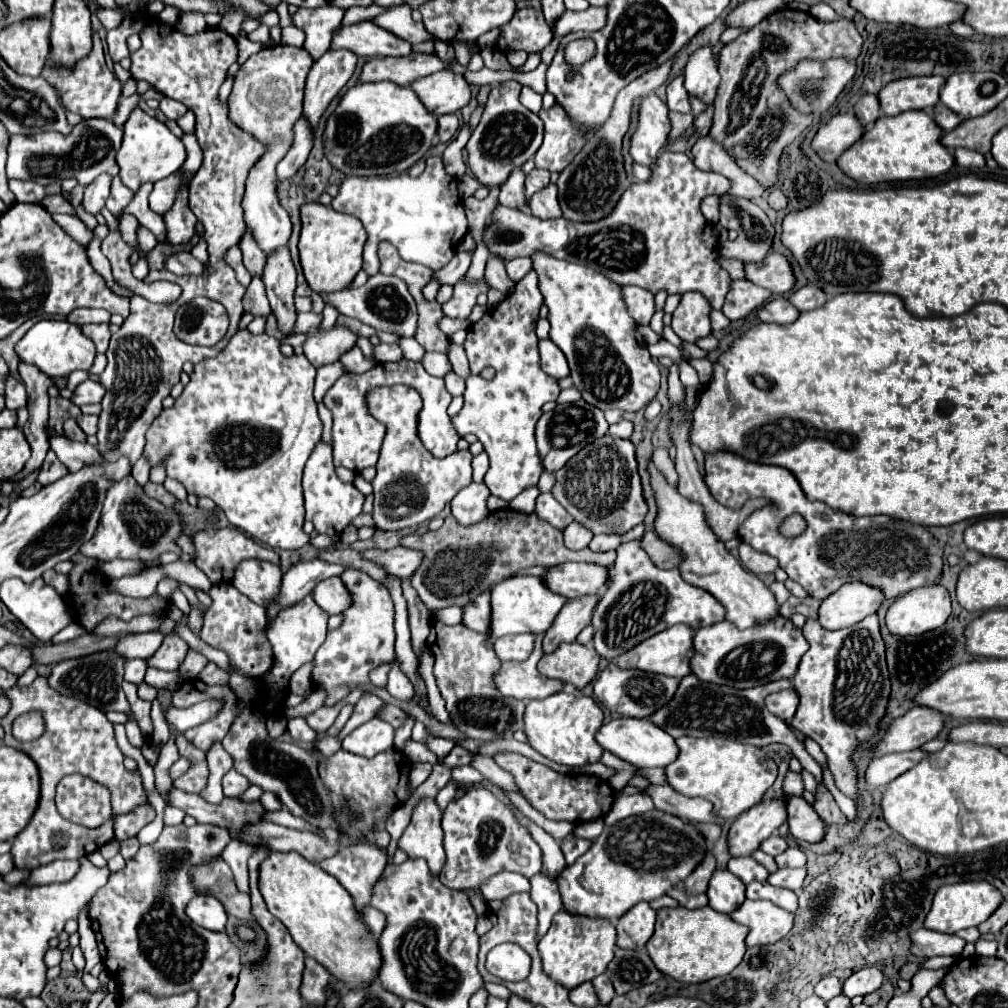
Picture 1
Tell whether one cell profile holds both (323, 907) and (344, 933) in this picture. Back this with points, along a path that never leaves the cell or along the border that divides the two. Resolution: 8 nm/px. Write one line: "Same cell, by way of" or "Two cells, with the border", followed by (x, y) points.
Same cell, by way of (335, 917)

